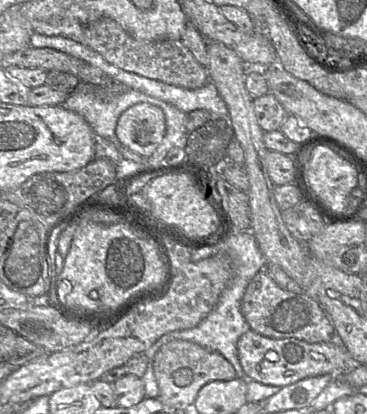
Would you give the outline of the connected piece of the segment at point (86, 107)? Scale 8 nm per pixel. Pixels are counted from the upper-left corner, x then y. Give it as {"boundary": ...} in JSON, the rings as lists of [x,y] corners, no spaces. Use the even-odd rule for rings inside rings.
{"boundary":[[[76,87],[61,106],[81,115],[94,134],[118,142],[116,126],[120,116],[130,107],[146,103],[146,98],[146,94],[132,89],[115,97],[101,97],[93,89]]]}

